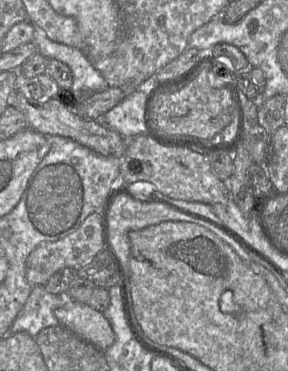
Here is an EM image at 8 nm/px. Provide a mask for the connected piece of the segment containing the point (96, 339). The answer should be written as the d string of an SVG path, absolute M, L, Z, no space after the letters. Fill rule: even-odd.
M69 300L64 306L56 309L54 315L60 325L102 351L115 341L115 333L103 312L92 308L88 303Z

